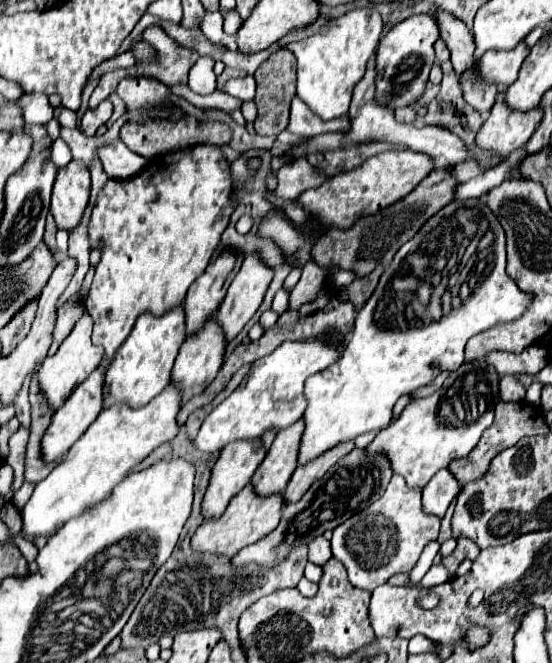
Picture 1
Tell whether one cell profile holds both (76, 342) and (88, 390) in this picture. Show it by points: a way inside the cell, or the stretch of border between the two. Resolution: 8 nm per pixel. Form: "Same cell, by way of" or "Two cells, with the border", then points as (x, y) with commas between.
Two cells, with the border (56, 413), (56, 410), (64, 405), (64, 402), (70, 397), (76, 386), (87, 380), (94, 373), (94, 370), (97, 370), (104, 363)

